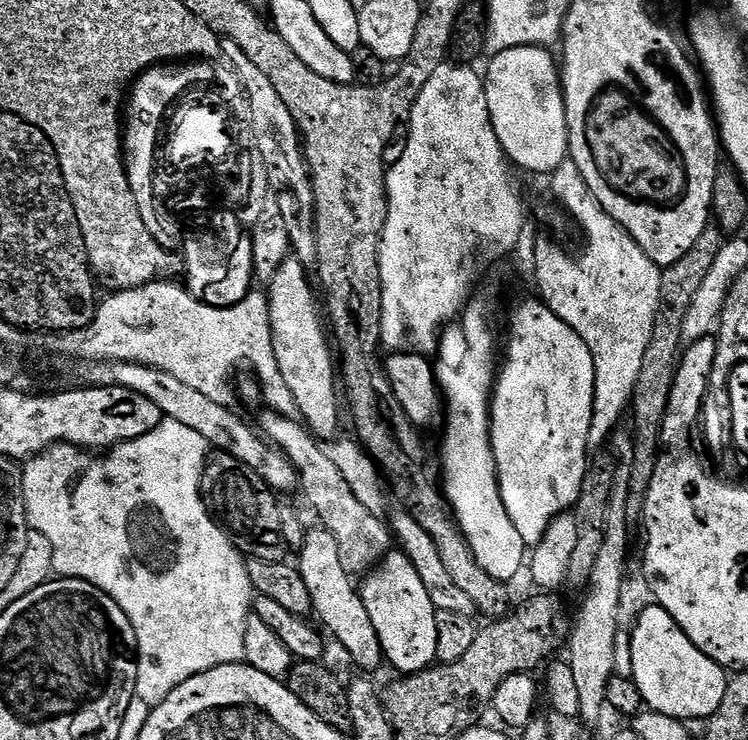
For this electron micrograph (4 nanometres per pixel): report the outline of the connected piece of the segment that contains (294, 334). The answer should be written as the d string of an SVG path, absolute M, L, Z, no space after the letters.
M295 258L287 259L267 285L266 295L274 355L286 386L290 386L290 394L294 394L299 419L317 441L331 441L340 428L340 412L342 416L341 405L340 408L336 405L338 372L334 367L334 352L326 335L322 308L317 293L316 296L312 293L307 270Z

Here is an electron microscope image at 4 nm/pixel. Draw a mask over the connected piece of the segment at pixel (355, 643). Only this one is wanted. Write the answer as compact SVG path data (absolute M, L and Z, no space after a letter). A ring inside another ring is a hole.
M315 526L302 536L302 543L298 553L298 569L306 587L310 592L312 599L312 612L321 620L319 623L326 629L327 635L337 640L342 647L348 651L348 656L360 668L376 668L379 664L385 663L383 648L379 642L379 636L374 630L374 623L370 620L370 615L363 605L363 598L360 597L357 585L354 583L353 577L349 576L346 570L342 570L342 561L338 559L338 542L334 542L334 534L330 534L330 530L326 530L322 526Z

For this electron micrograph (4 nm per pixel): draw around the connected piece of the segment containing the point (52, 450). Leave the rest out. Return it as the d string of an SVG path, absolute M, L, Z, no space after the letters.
M164 418L157 428L150 430L150 434L142 434L142 438L134 438L127 444L117 444L103 454L93 454L91 451L75 448L73 444L53 444L46 451L31 457L22 468L28 522L31 531L46 534L50 546L54 546L53 573L60 578L89 580L94 586L110 594L110 598L114 598L114 602L118 602L122 610L126 610L126 618L130 618L138 642L136 700L148 704L147 706L161 704L169 694L178 690L178 686L182 686L182 682L206 670L227 664L239 664L244 658L245 628L254 608L254 591L247 574L245 557L240 555L233 537L217 523L200 496L200 479L204 462L209 455L210 445L206 438L202 438L202 434L198 434L198 430L190 430L190 426L182 426L182 422Z

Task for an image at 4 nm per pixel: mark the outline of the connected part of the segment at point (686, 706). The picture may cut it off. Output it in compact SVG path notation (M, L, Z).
M655 602L649 604L649 608L641 610L628 644L628 656L632 659L630 675L642 694L644 708L675 720L707 721L726 695L729 673L686 638L666 609Z

